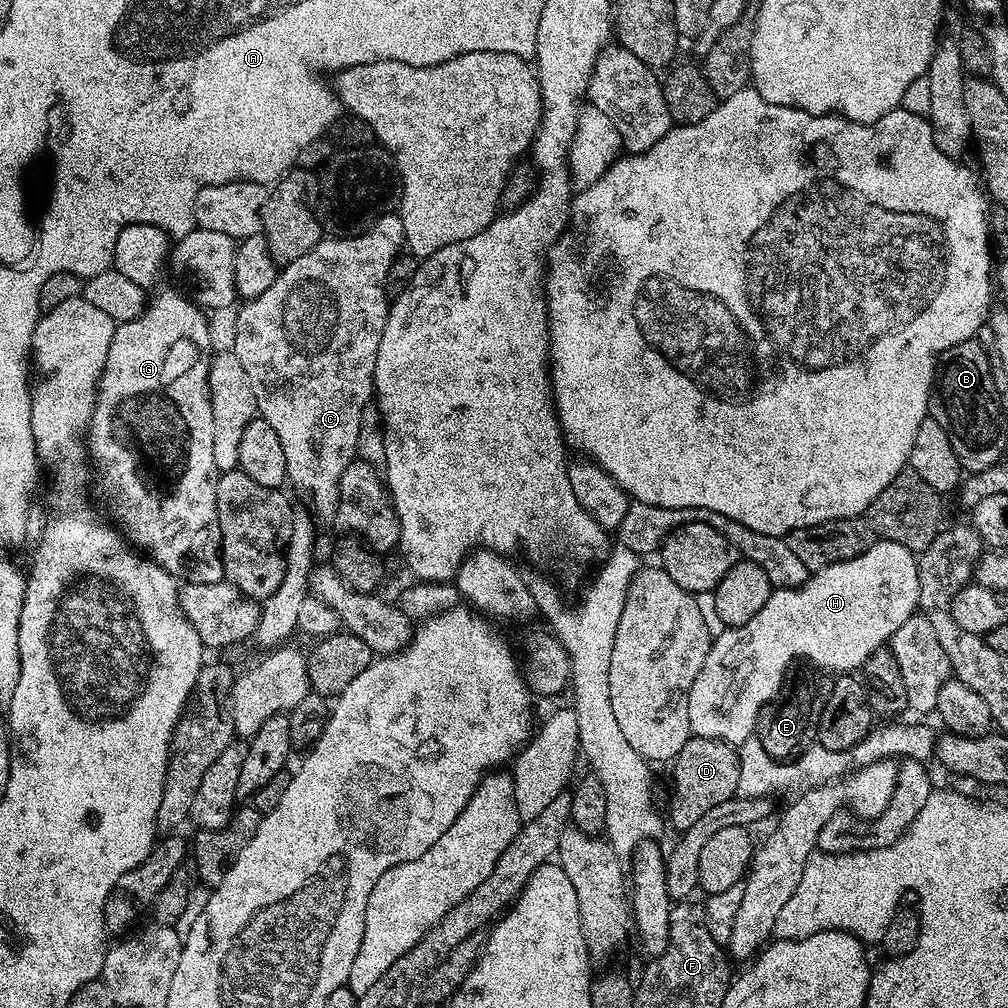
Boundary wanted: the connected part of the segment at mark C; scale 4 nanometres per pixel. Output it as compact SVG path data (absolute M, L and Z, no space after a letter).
M389 214L379 216L364 232L356 236L341 236L339 238L321 238L302 258L294 258L289 264L283 265L277 271L274 282L258 298L243 301L239 305L240 313L236 316L236 325L232 328L232 344L230 351L242 362L242 370L246 370L246 378L250 378L250 386L254 390L256 410L259 419L270 422L274 426L274 434L282 441L282 451L286 453L287 483L293 484L300 492L308 495L308 504L317 517L331 521L336 515L336 507L340 505L340 483L346 466L357 459L356 447L360 441L360 427L364 424L364 414L374 396L374 366L378 358L378 342L382 342L382 330L386 326L390 300L384 292L384 283L390 271L391 263L400 255L405 247L404 231L399 215Z

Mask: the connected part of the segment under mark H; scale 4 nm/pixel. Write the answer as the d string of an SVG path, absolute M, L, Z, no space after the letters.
M877 539L862 554L858 554L849 560L840 560L837 564L827 564L825 568L815 569L808 579L799 588L773 588L770 598L766 598L766 604L750 622L746 622L737 628L724 628L721 636L717 635L710 646L710 654L706 654L706 662L702 662L702 670L698 670L698 678L694 678L694 686L690 686L688 691L688 713L690 714L690 726L692 736L702 738L714 738L724 740L726 743L739 746L745 744L747 740L753 739L756 723L760 717L760 712L770 701L778 695L780 688L784 684L784 675L788 672L788 667L795 660L809 660L809 665L815 666L820 670L827 670L832 674L852 674L857 670L863 669L866 658L874 654L880 648L885 647L891 641L892 636L906 622L906 618L917 615L918 612L918 556L911 552L906 546L898 546L898 542Z

